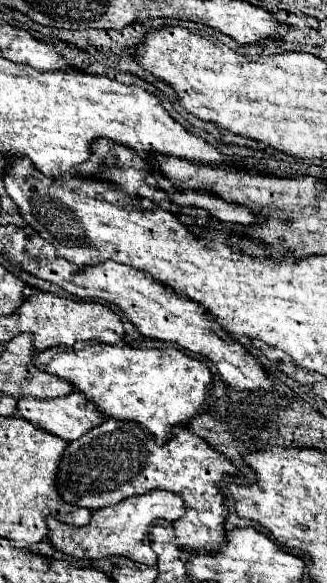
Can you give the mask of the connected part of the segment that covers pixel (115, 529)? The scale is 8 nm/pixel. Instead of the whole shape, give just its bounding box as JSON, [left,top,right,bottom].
[47,491,185,565]

